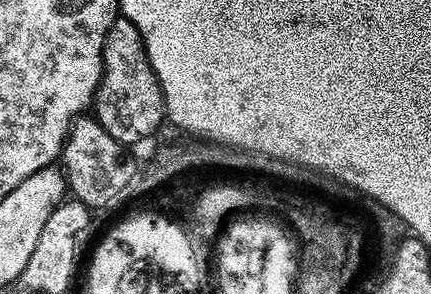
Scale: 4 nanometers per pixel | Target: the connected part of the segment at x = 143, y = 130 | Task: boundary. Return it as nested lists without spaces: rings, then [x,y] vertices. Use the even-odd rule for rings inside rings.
[[[120,16],[111,24],[103,44],[103,72],[97,86],[95,117],[107,133],[127,148],[151,137],[157,125],[166,121],[161,85],[149,63],[139,28]]]

